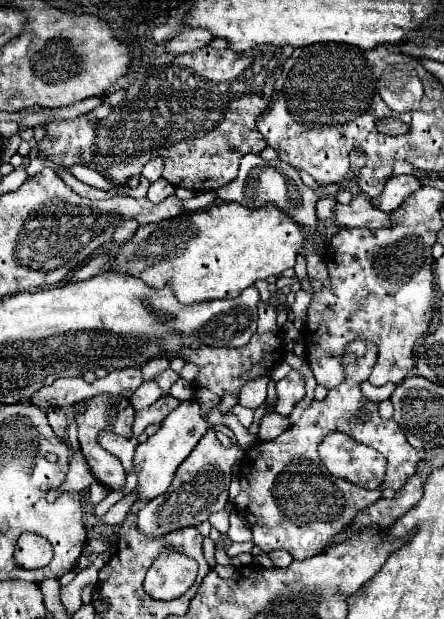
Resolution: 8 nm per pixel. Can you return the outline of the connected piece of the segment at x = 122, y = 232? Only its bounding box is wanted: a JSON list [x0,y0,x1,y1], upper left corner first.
[113,221,139,243]

